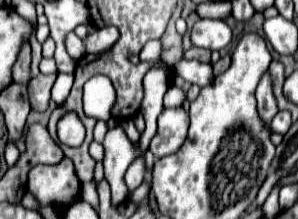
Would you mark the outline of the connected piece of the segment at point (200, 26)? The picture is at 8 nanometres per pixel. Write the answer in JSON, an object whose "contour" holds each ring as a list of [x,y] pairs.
{"contour":[[[200,19],[190,29],[192,47],[202,47],[210,51],[218,51],[226,47],[232,39],[230,27],[220,19]]]}

